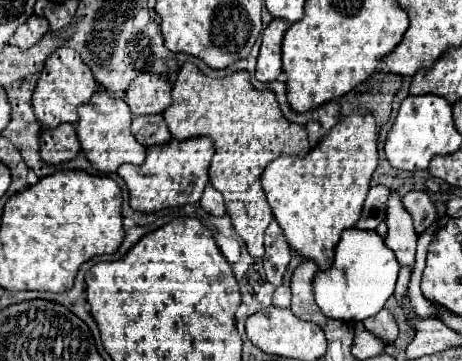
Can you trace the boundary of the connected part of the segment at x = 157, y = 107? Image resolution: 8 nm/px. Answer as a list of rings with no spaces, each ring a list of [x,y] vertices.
[[[142,74],[134,78],[128,92],[124,94],[126,104],[130,106],[132,116],[162,114],[170,106],[172,86],[166,78],[158,74]]]

